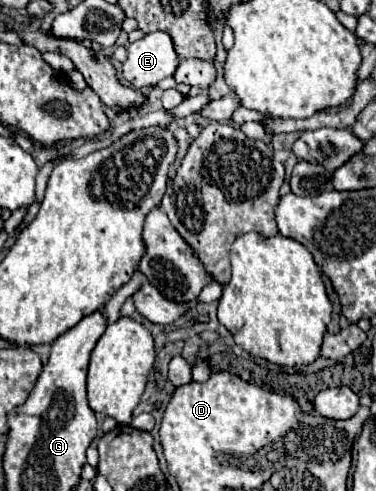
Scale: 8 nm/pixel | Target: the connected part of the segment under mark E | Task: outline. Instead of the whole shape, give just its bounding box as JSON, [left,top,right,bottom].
[121,33,179,87]

